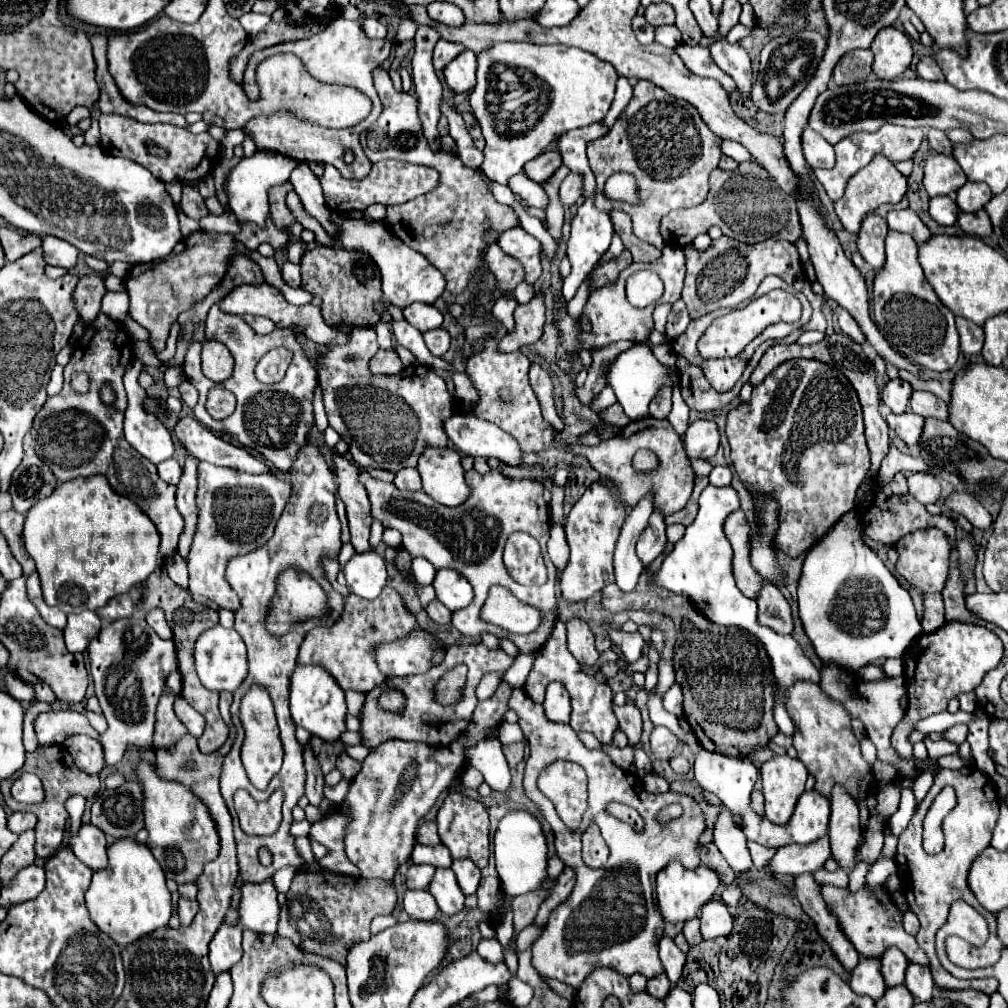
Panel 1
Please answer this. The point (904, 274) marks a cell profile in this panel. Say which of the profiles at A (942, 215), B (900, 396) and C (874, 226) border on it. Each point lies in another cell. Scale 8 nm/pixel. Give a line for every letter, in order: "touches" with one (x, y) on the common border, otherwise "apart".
A: apart
B: apart
C: touches (884, 251)

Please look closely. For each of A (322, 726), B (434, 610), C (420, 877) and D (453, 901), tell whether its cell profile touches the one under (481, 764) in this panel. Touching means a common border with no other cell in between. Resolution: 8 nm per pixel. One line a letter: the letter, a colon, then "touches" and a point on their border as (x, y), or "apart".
A: apart
B: apart
C: apart
D: apart

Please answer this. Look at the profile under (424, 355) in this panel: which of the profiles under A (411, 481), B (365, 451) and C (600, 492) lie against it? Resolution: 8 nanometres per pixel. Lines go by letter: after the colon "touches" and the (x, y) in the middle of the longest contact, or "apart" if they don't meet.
A: apart
B: touches (427, 366)
C: apart

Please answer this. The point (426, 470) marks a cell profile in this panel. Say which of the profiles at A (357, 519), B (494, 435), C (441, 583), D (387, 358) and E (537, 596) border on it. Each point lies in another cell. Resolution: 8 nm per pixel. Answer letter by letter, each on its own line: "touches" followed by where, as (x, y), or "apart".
A: apart
B: touches (457, 450)
C: apart
D: apart
E: touches (447, 505)

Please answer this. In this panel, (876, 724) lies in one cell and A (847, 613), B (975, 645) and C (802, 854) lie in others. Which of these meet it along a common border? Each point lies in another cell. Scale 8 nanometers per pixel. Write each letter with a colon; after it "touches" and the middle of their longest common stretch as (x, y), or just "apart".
A: touches (841, 668)
B: touches (892, 746)
C: apart

